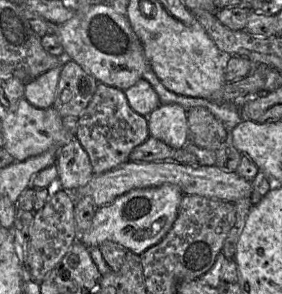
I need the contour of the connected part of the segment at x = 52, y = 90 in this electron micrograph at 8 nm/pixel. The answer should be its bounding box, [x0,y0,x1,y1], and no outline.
[24,65,62,108]

